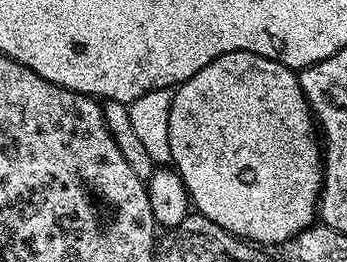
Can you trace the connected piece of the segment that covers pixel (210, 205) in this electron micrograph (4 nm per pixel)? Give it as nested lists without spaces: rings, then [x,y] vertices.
[[[229,51],[225,55],[213,59],[213,63],[201,67],[201,71],[197,71],[197,75],[184,81],[173,92],[173,107],[169,107],[169,151],[174,168],[177,170],[179,178],[185,183],[194,212],[217,223],[217,227],[221,227],[227,233],[232,233],[237,238],[248,243],[258,243],[260,246],[279,245],[282,241],[290,242],[298,237],[301,230],[307,229],[316,220],[319,191],[323,187],[321,137],[317,132],[315,118],[309,103],[299,86],[298,72],[285,67],[282,61],[265,59],[265,55],[257,55],[249,51]]]

